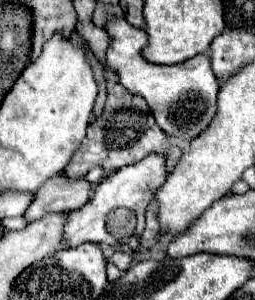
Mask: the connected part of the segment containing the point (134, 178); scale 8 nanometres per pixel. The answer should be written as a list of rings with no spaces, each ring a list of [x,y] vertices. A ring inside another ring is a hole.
[[[149,154],[137,164],[119,168],[117,172],[109,174],[95,186],[95,194],[91,200],[75,212],[69,212],[67,216],[67,228],[65,228],[65,240],[69,246],[79,246],[85,242],[95,242],[95,244],[125,244],[129,242],[131,236],[139,236],[145,228],[145,210],[151,202],[153,190],[157,190],[167,178],[167,158],[163,154]],[[121,208],[125,208],[125,218],[129,216],[131,220],[121,220]]]

